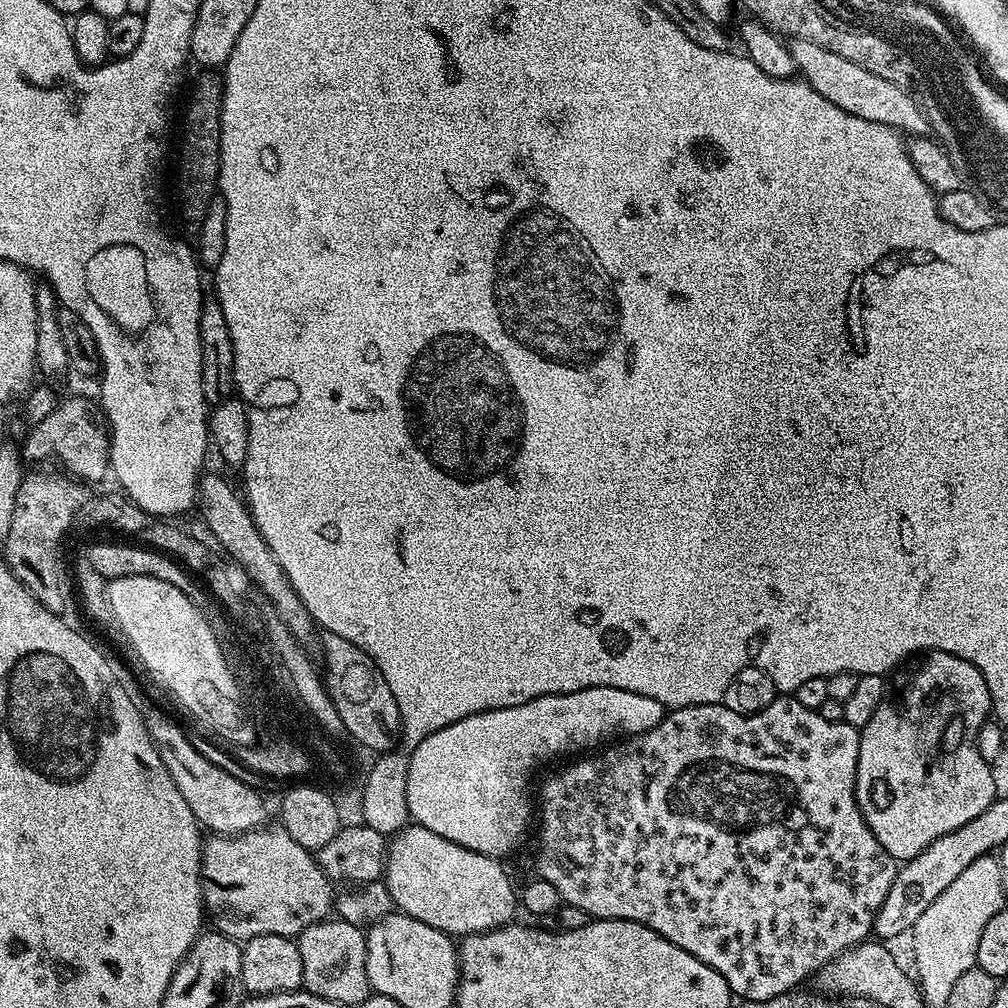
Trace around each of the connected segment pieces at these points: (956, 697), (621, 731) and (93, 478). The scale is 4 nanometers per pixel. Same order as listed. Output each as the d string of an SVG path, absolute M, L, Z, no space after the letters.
M930 652L904 684L896 704L885 702L874 710L874 718L860 729L858 770L856 771L856 801L862 818L870 826L874 838L882 842L882 850L898 862L922 854L930 842L950 834L966 822L974 822L982 810L997 799L993 765L978 754L978 730L989 719L992 699L986 678L970 662L949 652Z
M594 686L593 688L578 690L570 694L539 696L530 702L526 702L522 706L499 708L498 710L490 710L482 714L474 714L470 718L462 718L458 722L454 722L434 734L430 734L421 744L417 744L411 749L408 757L408 777L406 778L406 806L408 807L409 817L411 817L415 823L421 824L426 830L434 830L434 834L438 834L442 838L446 838L466 850L474 850L483 856L505 858L504 856L510 855L511 852L519 846L520 839L523 838L524 831L528 828L528 823L530 823L531 820L533 823L534 800L533 797L532 800L528 797L527 788L528 783L532 780L532 771L534 771L539 764L544 764L547 760L554 759L556 755L564 756L567 752L576 752L572 754L584 754L589 750L599 749L609 742L616 742L621 738L637 736L637 734L645 732L646 730L654 730L654 726L658 726L658 722L662 722L665 715L666 709L662 706L662 702L658 702L654 698L646 698L642 694L631 692L630 690L618 690L614 686Z
M72 396L69 400L61 399L53 412L47 414L28 434L24 444L22 443L22 456L25 461L44 460L49 456L61 464L57 465L67 475L89 485L96 484L104 475L109 475L108 429L93 401L91 404L80 396Z

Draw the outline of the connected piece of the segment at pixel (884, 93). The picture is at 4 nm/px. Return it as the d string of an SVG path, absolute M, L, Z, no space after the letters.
M794 40L791 41L790 49L796 63L797 73L814 90L818 90L818 94L822 94L822 98L826 98L826 102L834 102L834 106L838 106L858 118L866 118L870 122L878 122L888 128L895 128L897 133L908 132L909 137L912 138L920 133L920 128L925 127L926 120L920 120L913 106L904 100L898 86L892 82L886 82L886 78L878 78L878 74L870 74L870 70L862 70L862 66L854 66L854 62L842 58L842 54L830 54L830 50L822 50L822 46L814 46L814 42Z

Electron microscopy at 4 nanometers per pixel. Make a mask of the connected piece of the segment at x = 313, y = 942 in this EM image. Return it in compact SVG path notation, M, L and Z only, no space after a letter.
M339 918L319 920L317 924L306 926L296 940L298 954L302 954L302 978L303 987L310 994L314 994L323 1000L338 1002L341 1006L358 1006L369 992L372 991L370 978L366 974L366 932L365 929L354 926L350 922Z

